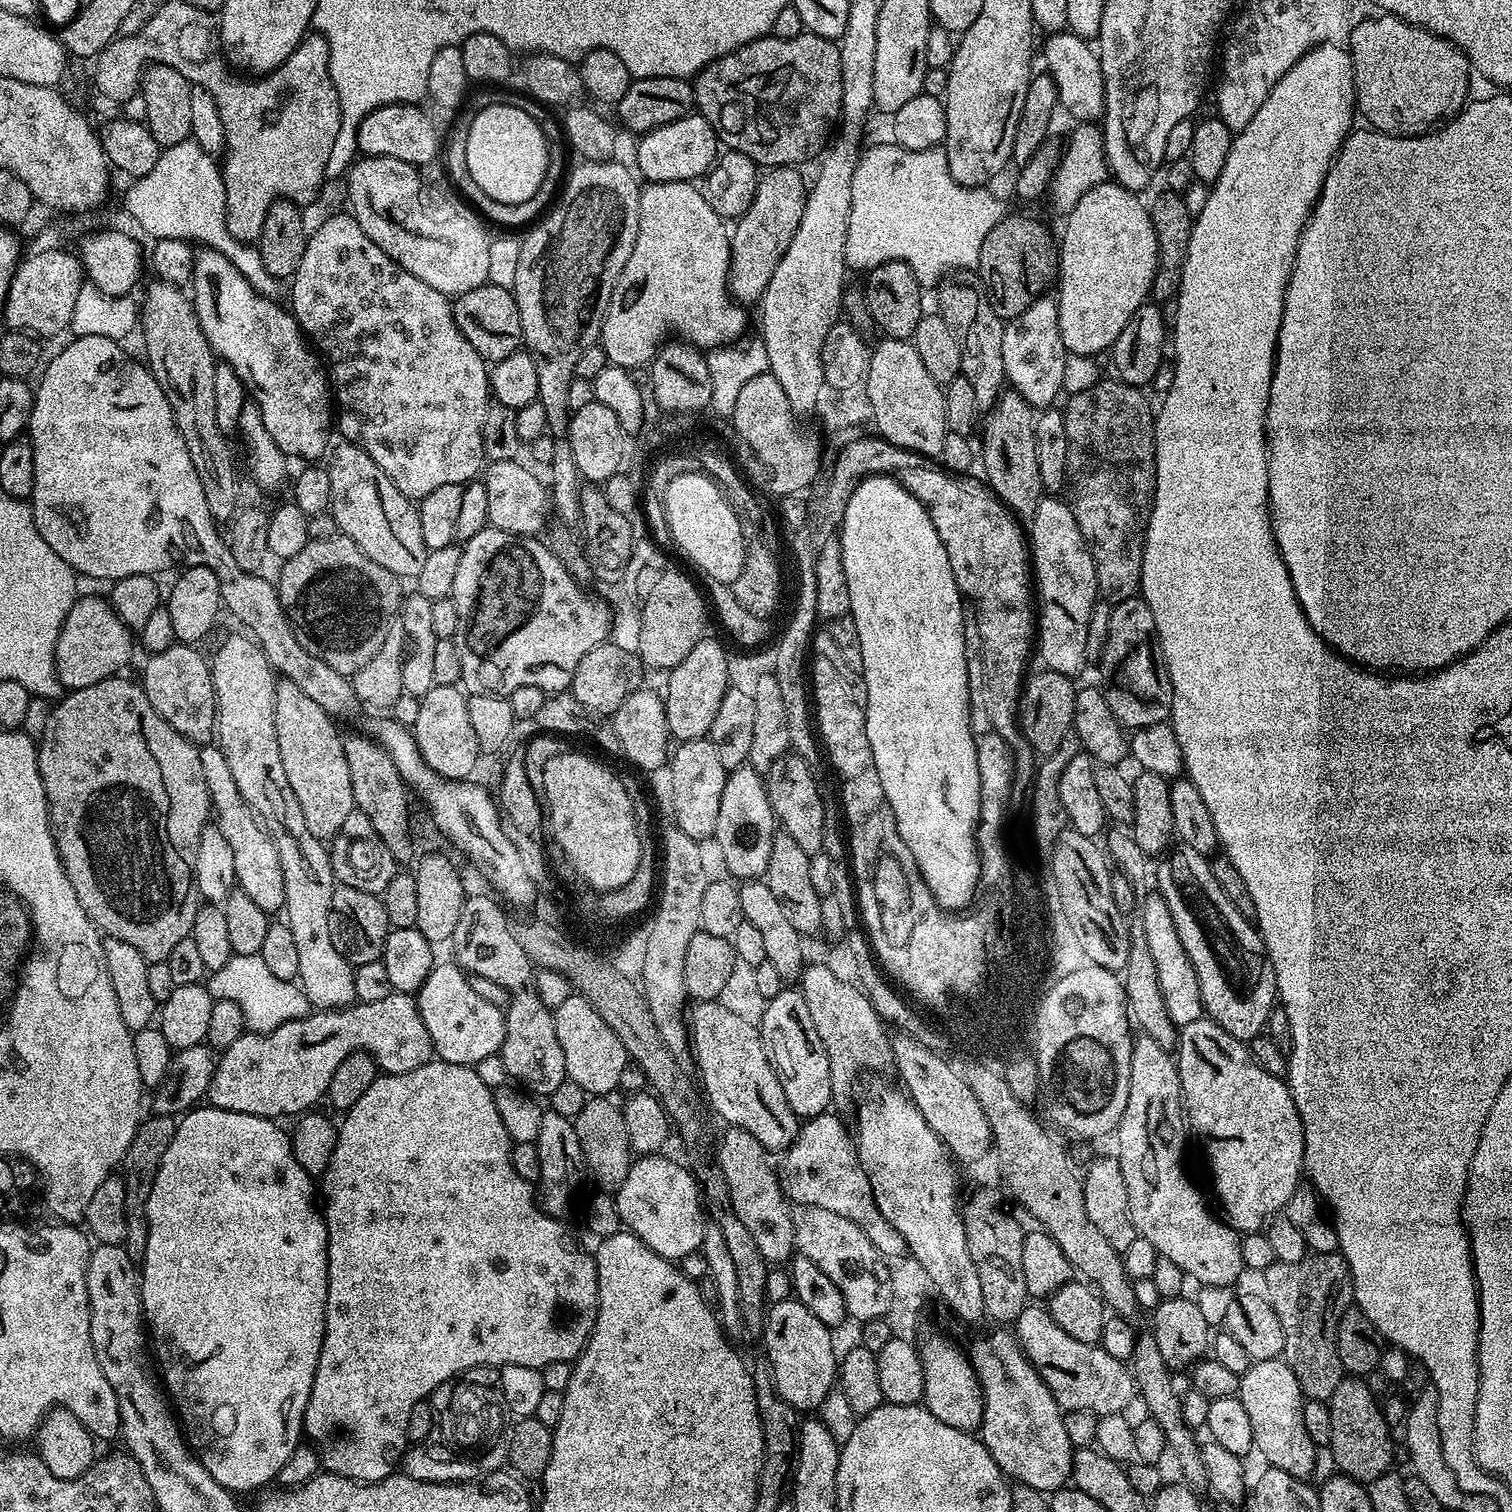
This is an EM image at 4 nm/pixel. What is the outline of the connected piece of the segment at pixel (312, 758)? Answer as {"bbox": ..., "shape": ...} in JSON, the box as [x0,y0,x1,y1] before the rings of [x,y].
{"bbox":[274,679,354,842],"shape":[[[277,679],[274,694],[274,730],[278,734],[278,754],[282,754],[282,770],[286,770],[286,782],[302,806],[302,818],[306,818],[306,830],[322,842],[331,841],[342,830],[342,822],[354,811],[354,790],[350,778],[350,766],[346,766],[344,736],[336,729],[337,721],[313,702],[294,682]]]}

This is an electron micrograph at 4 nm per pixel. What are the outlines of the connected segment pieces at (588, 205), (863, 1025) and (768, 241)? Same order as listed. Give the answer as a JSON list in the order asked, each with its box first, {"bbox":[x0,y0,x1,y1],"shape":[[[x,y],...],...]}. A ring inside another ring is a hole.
[{"bbox":[510,158,641,442],"shape":[[[612,158],[590,160],[580,162],[573,172],[571,169],[554,207],[543,219],[533,223],[520,240],[518,270],[515,271],[514,284],[510,291],[516,298],[522,322],[523,347],[536,363],[538,370],[538,399],[546,410],[548,432],[558,442],[568,439],[570,409],[566,402],[566,390],[570,390],[570,382],[576,373],[576,363],[578,358],[582,358],[582,350],[586,350],[586,346],[599,341],[600,327],[604,321],[606,306],[610,302],[610,294],[626,266],[626,258],[630,258],[630,250],[634,250],[638,234],[641,185],[636,184],[637,177],[629,165],[628,169],[626,165],[615,164],[616,162]]]},{"bbox":[798,963,893,1105],"shape":[[[809,963],[801,972],[798,981],[799,991],[804,994],[804,1001],[810,1010],[810,1018],[814,1022],[814,1030],[818,1030],[818,1038],[822,1038],[822,1046],[826,1046],[826,1054],[830,1058],[830,1082],[832,1083],[832,1099],[838,1105],[848,1100],[852,1087],[856,1084],[860,1072],[867,1068],[893,1067],[890,1032],[880,1015],[874,1010],[874,1006],[868,1000],[868,996],[851,979],[843,980],[832,968],[824,964]]]},{"bbox":[728,166,809,306],"shape":[[[796,166],[767,169],[754,190],[754,202],[750,202],[746,214],[735,221],[736,229],[731,229],[728,291],[733,300],[745,306],[751,306],[752,303],[755,305],[763,300],[766,286],[770,286],[770,278],[774,278],[774,270],[778,270],[778,262],[782,262],[782,254],[786,254],[786,246],[790,246],[794,233],[798,230],[798,222],[802,222],[802,210],[806,210],[809,185],[806,180],[804,184],[800,171]]]}]

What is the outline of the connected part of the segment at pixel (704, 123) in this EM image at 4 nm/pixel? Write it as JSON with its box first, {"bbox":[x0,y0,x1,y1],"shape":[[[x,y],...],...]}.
{"bbox":[634,114,718,182],"shape":[[[699,114],[678,118],[678,122],[670,122],[666,126],[651,128],[637,140],[640,141],[636,144],[634,168],[648,182],[699,181],[710,171],[718,155],[716,131],[707,118]]]}

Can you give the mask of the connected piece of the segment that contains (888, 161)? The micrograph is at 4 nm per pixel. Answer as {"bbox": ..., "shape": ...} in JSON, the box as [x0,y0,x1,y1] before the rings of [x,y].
{"bbox":[846,142,1006,286],"shape":[[[895,142],[887,143],[876,144],[869,152],[867,149],[861,155],[858,166],[854,170],[854,182],[852,183],[852,193],[850,194],[850,226],[846,230],[846,262],[848,263],[848,268],[852,270],[854,268],[867,270],[877,268],[882,262],[901,260],[906,262],[906,266],[910,266],[910,270],[914,270],[914,274],[922,286],[935,285],[937,281],[947,276],[950,272],[975,269],[980,263],[980,251],[982,250],[982,242],[986,242],[986,234],[990,234],[990,230],[994,230],[994,226],[998,221],[1004,219],[1006,215],[1003,202],[994,193],[988,192],[992,190],[987,187],[971,188],[954,182],[943,147],[931,148],[930,150],[906,150]]]}

